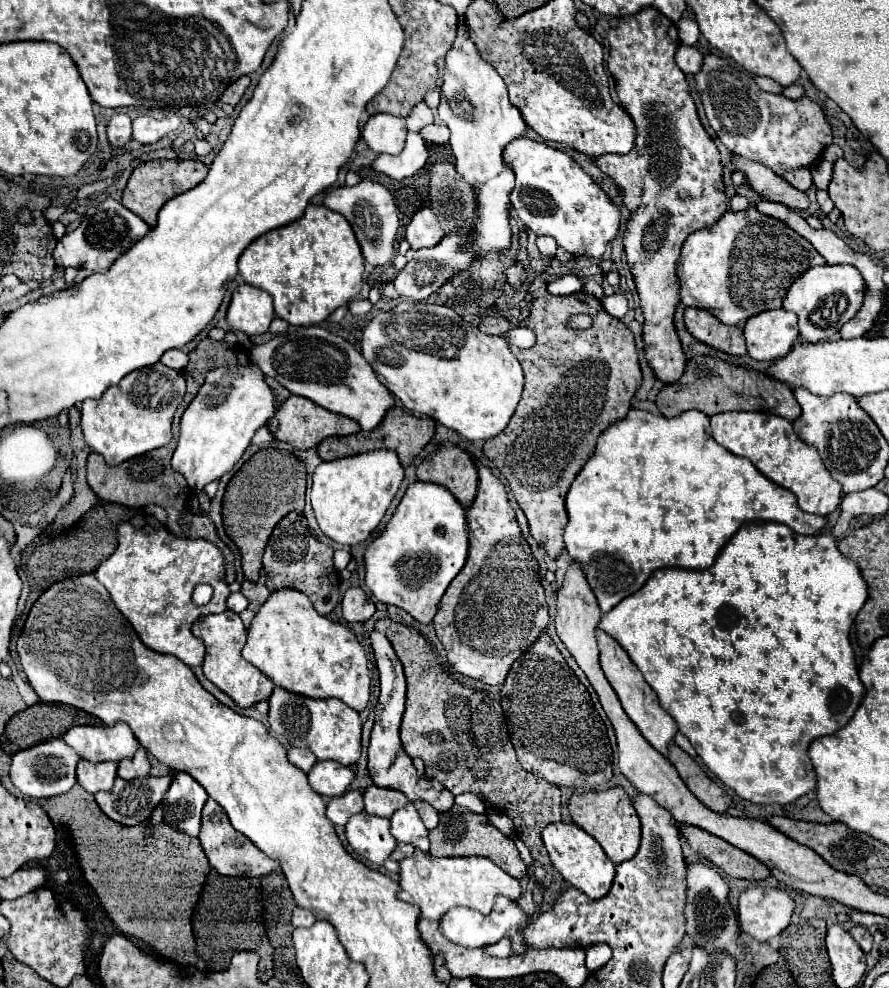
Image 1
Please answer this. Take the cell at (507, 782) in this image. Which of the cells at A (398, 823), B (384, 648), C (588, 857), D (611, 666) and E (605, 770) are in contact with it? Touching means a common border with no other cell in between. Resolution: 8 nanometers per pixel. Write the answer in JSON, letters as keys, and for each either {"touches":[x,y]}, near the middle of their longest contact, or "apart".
{"A":"apart","B":{"touches":[406,688]},"C":{"touches":[543,840]},"D":"apart","E":{"touches":[514,749]}}

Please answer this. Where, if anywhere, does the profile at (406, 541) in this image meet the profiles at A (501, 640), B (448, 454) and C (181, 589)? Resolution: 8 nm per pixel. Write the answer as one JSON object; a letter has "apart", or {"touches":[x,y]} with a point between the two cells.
{"A":{"touches":[460,569]},"B":{"touches":[446,490]},"C":"apart"}

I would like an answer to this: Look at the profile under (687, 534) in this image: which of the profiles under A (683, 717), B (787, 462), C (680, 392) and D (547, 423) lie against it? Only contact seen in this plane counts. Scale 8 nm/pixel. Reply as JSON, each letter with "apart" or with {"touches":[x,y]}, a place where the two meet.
{"A":{"touches":[715,558]},"B":{"touches":[761,472]},"C":{"touches":[686,411]},"D":{"touches":[579,471]}}

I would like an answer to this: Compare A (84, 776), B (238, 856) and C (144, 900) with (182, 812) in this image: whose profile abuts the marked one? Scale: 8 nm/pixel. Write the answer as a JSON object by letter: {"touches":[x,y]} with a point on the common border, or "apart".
{"A":"apart","B":{"touches":[200,816]},"C":{"touches":[180,830]}}

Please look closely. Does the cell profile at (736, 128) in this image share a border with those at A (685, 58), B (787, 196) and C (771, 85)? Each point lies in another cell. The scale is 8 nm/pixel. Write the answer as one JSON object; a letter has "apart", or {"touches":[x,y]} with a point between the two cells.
{"A":{"touches":[701,66]},"B":{"touches":[759,163]},"C":{"touches":[764,89]}}

